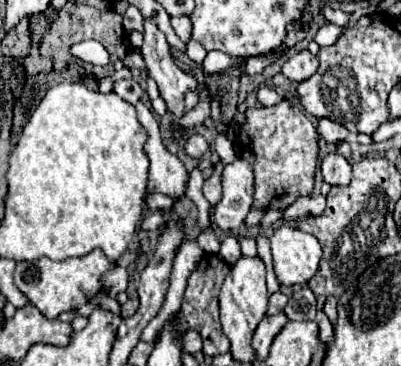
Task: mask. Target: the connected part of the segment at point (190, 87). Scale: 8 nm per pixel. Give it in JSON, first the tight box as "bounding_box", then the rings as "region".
{"bounding_box":[140,21,224,115],"region":[[[144,21],[144,43],[142,43],[142,49],[140,49],[144,61],[146,61],[146,69],[148,69],[148,75],[156,81],[158,85],[158,91],[160,91],[160,97],[166,101],[166,109],[172,113],[172,115],[184,115],[188,113],[190,109],[194,109],[198,105],[198,95],[200,91],[208,89],[210,91],[210,103],[216,101],[220,103],[222,95],[224,95],[224,89],[214,89],[214,87],[206,87],[202,83],[198,83],[192,75],[186,75],[172,59],[170,51],[168,51],[168,41],[164,37],[164,33],[150,21]]]}

